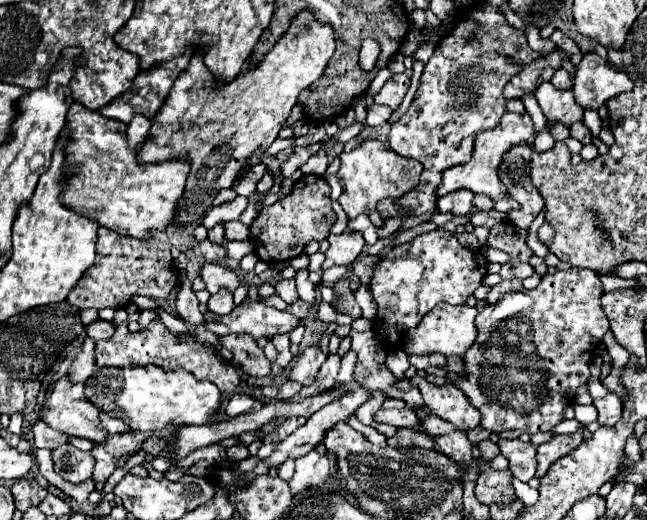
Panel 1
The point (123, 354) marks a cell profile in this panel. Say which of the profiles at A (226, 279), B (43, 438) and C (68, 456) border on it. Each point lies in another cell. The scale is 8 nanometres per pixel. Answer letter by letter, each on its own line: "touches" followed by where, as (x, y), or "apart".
A: apart
B: apart
C: apart

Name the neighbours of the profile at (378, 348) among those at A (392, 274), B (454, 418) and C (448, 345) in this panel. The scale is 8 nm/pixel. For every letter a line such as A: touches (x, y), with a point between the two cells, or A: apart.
A: touches (378, 334)
B: touches (419, 391)
C: apart

